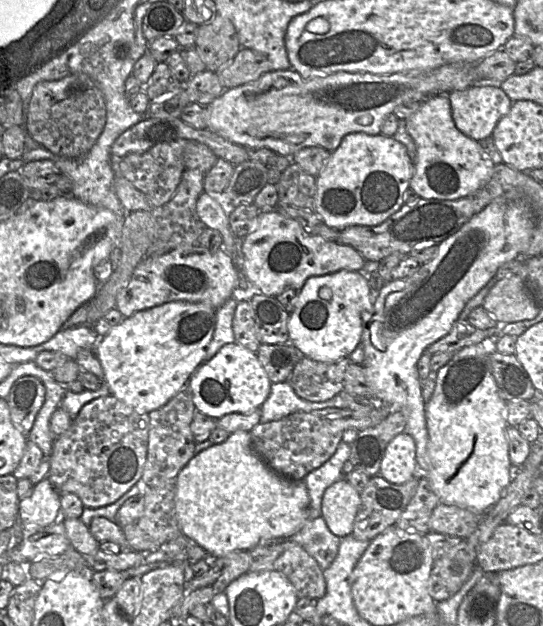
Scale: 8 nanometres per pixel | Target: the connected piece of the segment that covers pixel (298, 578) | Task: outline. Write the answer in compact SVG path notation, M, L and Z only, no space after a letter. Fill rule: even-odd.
M291 541L274 546L268 555L253 559L249 571L279 571L292 583L299 598L321 599L326 593L323 569L299 544Z

